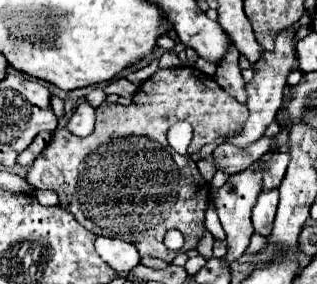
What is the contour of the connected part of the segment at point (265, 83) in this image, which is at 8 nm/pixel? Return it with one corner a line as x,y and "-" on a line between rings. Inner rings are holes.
285,28
281,32
277,32
275,36
275,50
273,52
263,52
261,58
253,64
253,80
245,84
245,92
247,92
247,108
249,108
249,118
243,126
243,130
239,132
239,136
231,136
227,142
231,142
233,146
237,148
247,148
249,144
257,142
267,126
275,120
275,114
277,110
281,108
281,102
283,102
283,90
287,86
287,76
291,74
293,70
293,64
295,64
295,52
293,52
293,40
297,36
299,30
291,30
291,28

